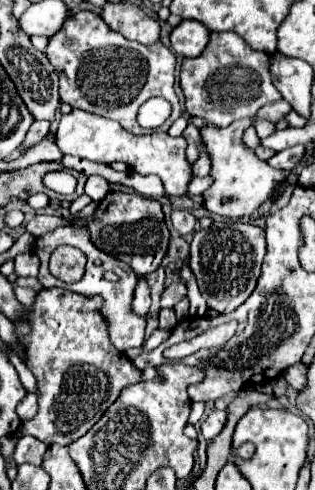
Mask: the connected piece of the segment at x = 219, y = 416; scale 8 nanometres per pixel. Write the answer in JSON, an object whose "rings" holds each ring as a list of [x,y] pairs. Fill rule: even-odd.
{"rings":[[[213,410],[213,412],[207,416],[207,420],[201,422],[201,434],[203,434],[203,438],[205,438],[205,440],[213,440],[213,438],[223,430],[225,418],[227,418],[225,412]]]}

